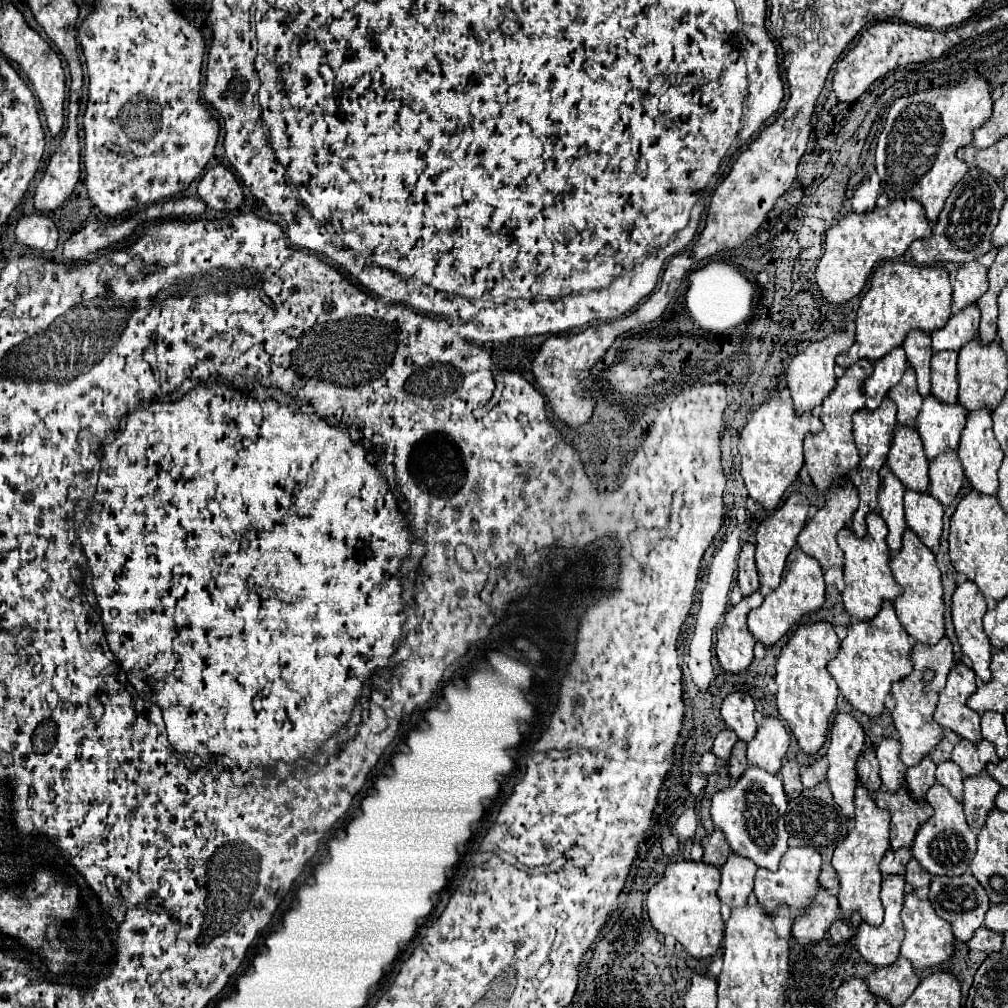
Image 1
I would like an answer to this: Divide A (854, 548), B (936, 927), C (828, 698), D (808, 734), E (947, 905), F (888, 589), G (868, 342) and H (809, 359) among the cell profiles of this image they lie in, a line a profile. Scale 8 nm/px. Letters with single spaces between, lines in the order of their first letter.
A F
B
C D
E
G
H

